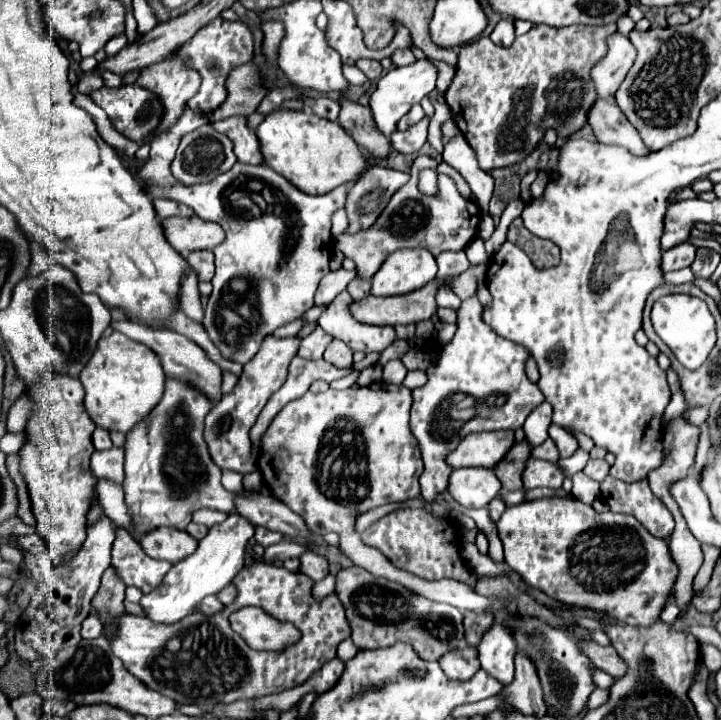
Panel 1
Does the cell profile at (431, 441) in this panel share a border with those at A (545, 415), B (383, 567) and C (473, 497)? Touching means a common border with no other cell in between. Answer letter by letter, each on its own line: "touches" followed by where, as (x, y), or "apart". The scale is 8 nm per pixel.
A: touches (531, 411)
B: touches (417, 441)
C: touches (448, 479)

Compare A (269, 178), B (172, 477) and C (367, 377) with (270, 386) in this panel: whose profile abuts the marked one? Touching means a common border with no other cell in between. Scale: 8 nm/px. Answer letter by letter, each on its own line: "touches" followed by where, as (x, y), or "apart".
A: touches (258, 349)
B: touches (207, 444)
C: apart

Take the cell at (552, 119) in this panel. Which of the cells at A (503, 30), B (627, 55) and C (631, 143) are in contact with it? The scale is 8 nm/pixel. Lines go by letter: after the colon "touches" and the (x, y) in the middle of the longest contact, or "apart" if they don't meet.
A: touches (500, 45)
B: touches (598, 61)
C: touches (588, 109)

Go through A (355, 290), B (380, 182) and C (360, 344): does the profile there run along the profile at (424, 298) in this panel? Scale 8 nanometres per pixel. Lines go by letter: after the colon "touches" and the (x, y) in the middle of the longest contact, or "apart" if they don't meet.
A: touches (363, 298)
B: apart
C: touches (366, 323)

